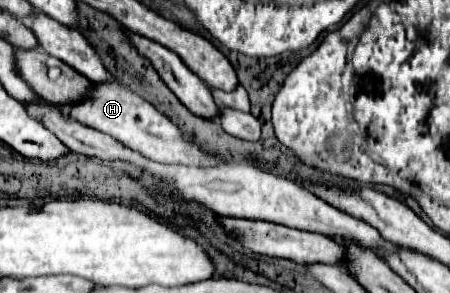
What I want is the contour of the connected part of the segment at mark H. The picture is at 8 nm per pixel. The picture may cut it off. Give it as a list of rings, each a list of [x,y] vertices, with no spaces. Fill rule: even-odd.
[[[103,81],[103,83],[91,83],[89,95],[85,101],[75,101],[75,105],[69,105],[69,113],[75,121],[83,123],[85,127],[97,129],[101,133],[107,133],[109,137],[117,139],[125,147],[143,153],[151,161],[161,161],[169,165],[199,165],[199,167],[215,167],[221,161],[215,157],[215,153],[203,153],[193,143],[185,141],[181,137],[181,131],[175,123],[171,123],[163,113],[153,109],[145,99],[137,97],[123,85],[115,81]]]

